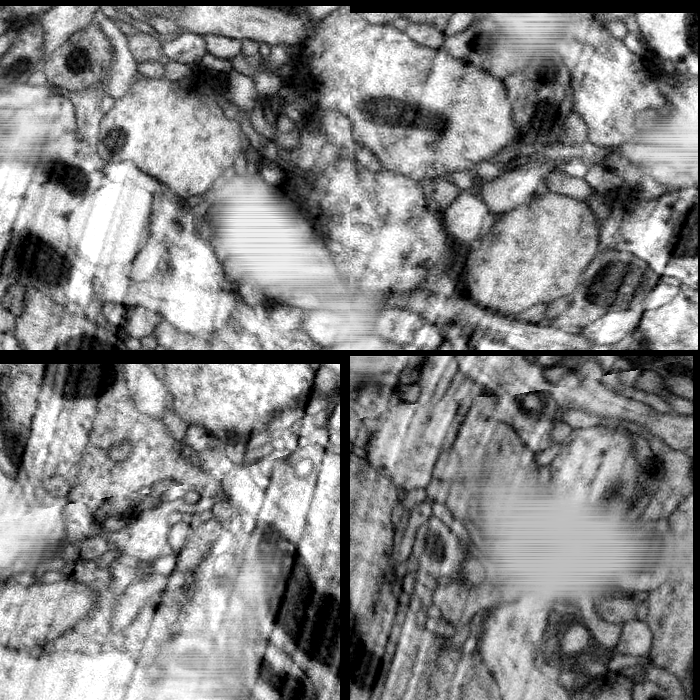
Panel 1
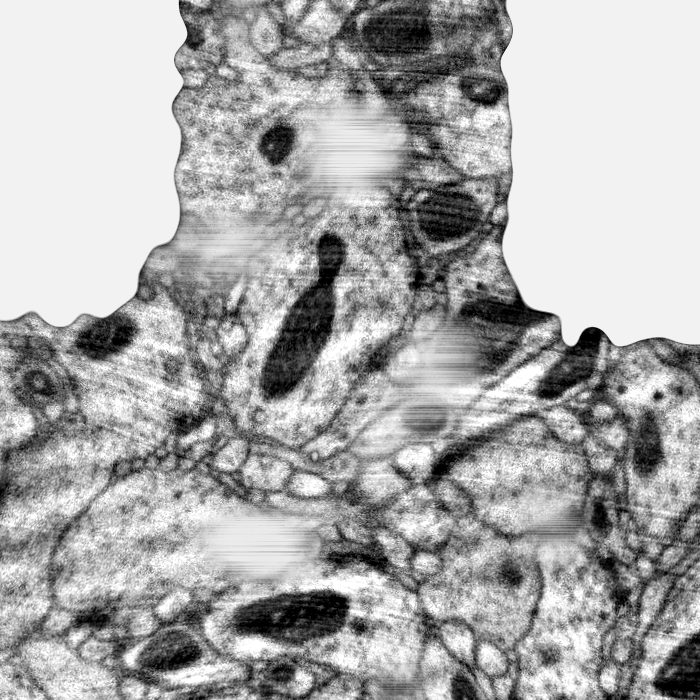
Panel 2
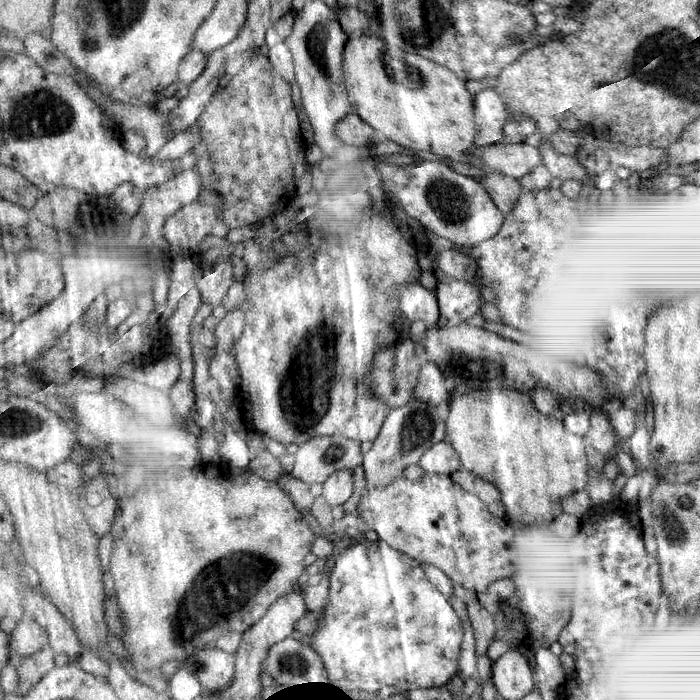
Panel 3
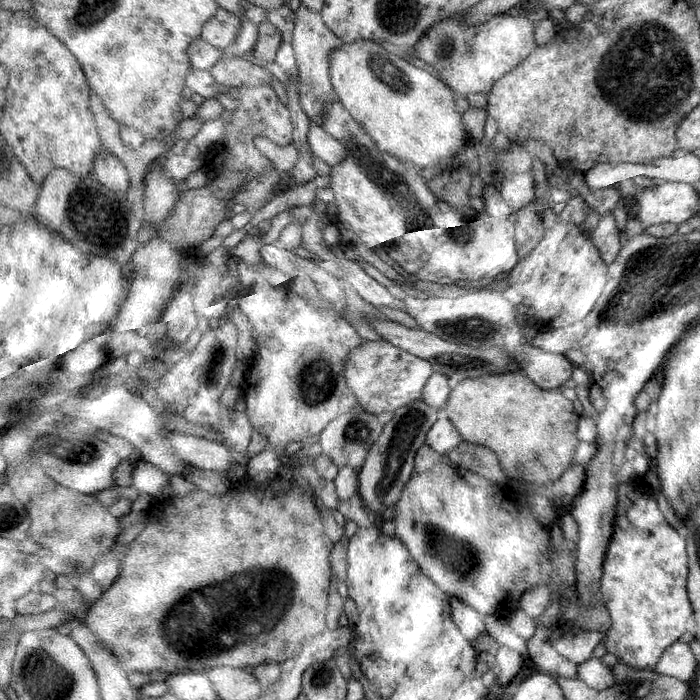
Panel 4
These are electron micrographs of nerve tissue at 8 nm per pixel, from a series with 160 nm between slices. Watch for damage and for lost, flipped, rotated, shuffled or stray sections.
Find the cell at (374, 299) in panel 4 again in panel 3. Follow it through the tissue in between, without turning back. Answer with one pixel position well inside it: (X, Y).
(417, 304)

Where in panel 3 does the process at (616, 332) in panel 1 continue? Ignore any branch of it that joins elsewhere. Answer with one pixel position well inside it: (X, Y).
(512, 678)

